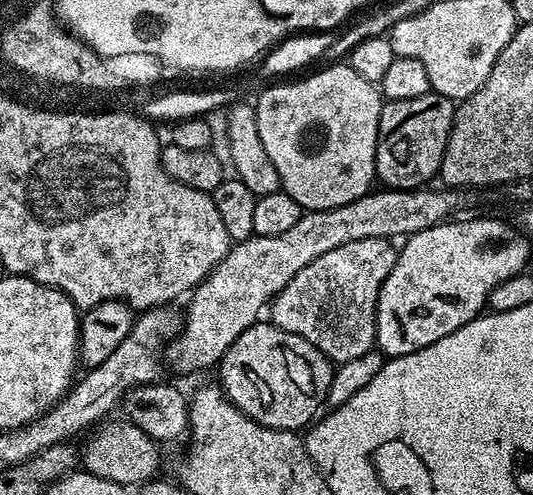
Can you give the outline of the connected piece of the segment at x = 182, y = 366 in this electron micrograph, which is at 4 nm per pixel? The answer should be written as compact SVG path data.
M380 187L354 199L354 203L346 203L342 207L301 212L298 223L294 223L294 227L290 227L290 231L282 235L266 235L265 237L253 235L247 241L235 242L229 248L228 254L212 268L212 273L206 275L203 283L197 285L187 298L187 301L189 300L188 314L185 317L183 314L182 328L168 342L167 362L170 365L176 365L182 373L217 366L224 358L224 352L230 347L230 343L234 343L234 339L238 339L238 335L242 335L246 327L256 324L263 314L260 312L263 309L265 312L271 306L272 298L279 295L282 287L286 287L286 283L290 283L290 279L294 279L294 275L298 275L298 271L302 271L306 263L314 263L318 255L326 255L326 251L334 251L334 247L342 247L342 243L354 243L354 239L393 239L392 237L407 239L413 233L426 231L430 227L449 220L455 214L452 212L460 205L461 194L448 187L432 188Z

